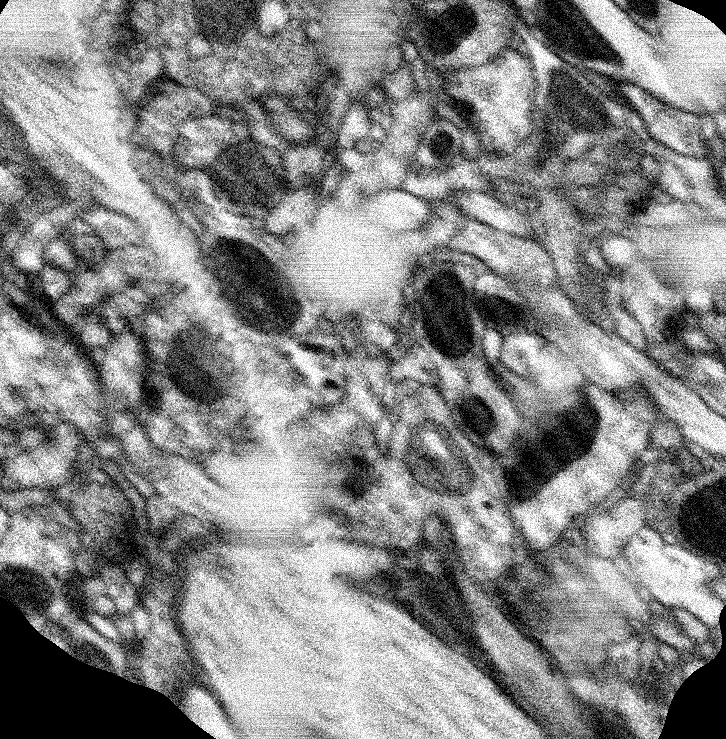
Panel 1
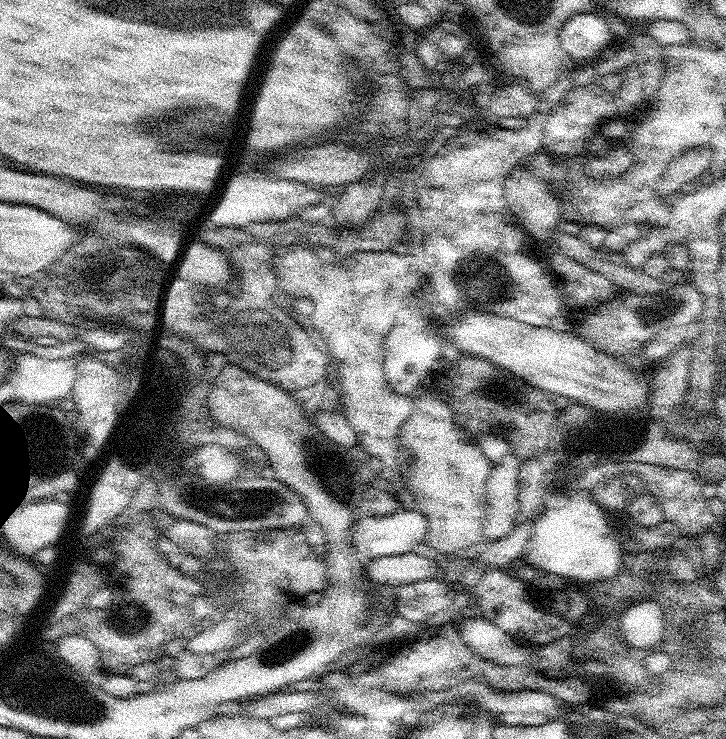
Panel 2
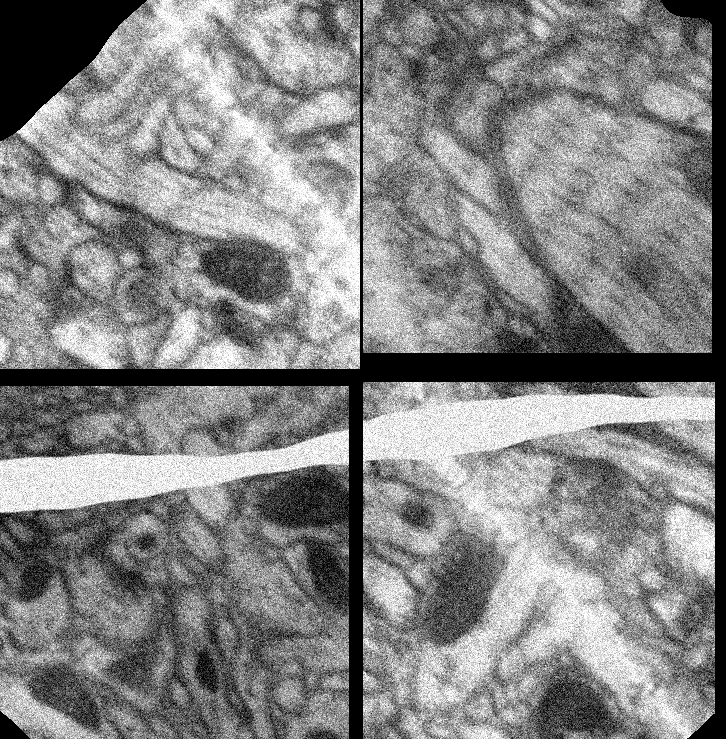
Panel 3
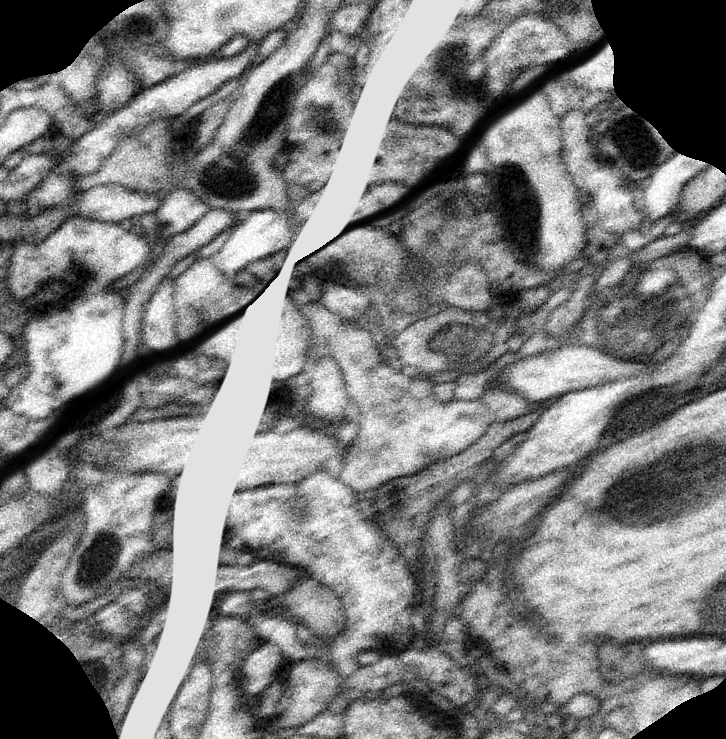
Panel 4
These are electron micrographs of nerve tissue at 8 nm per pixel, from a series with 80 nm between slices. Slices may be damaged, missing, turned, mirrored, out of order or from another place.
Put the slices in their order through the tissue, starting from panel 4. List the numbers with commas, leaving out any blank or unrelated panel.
4, 2, 3, 1

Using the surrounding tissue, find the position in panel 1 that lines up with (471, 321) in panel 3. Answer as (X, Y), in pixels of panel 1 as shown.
(400, 508)

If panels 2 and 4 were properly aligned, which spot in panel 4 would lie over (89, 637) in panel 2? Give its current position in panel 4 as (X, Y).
(468, 27)

